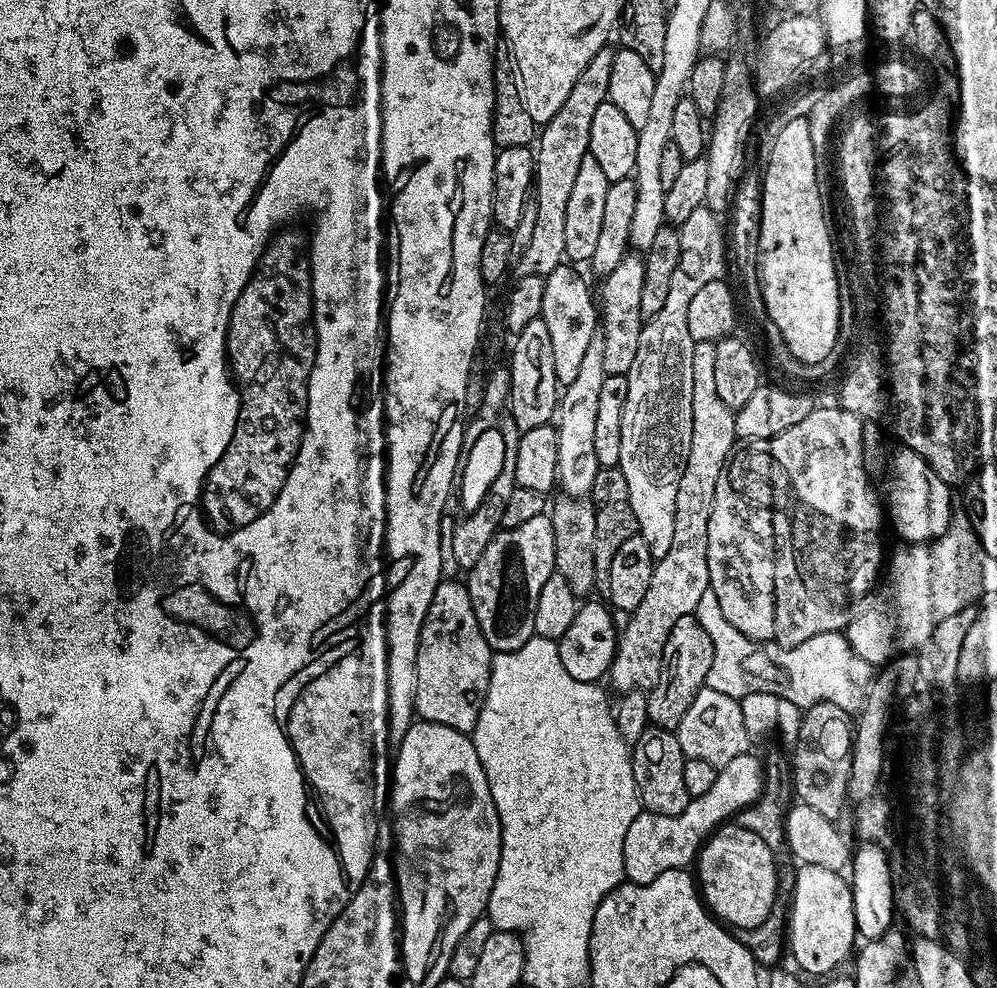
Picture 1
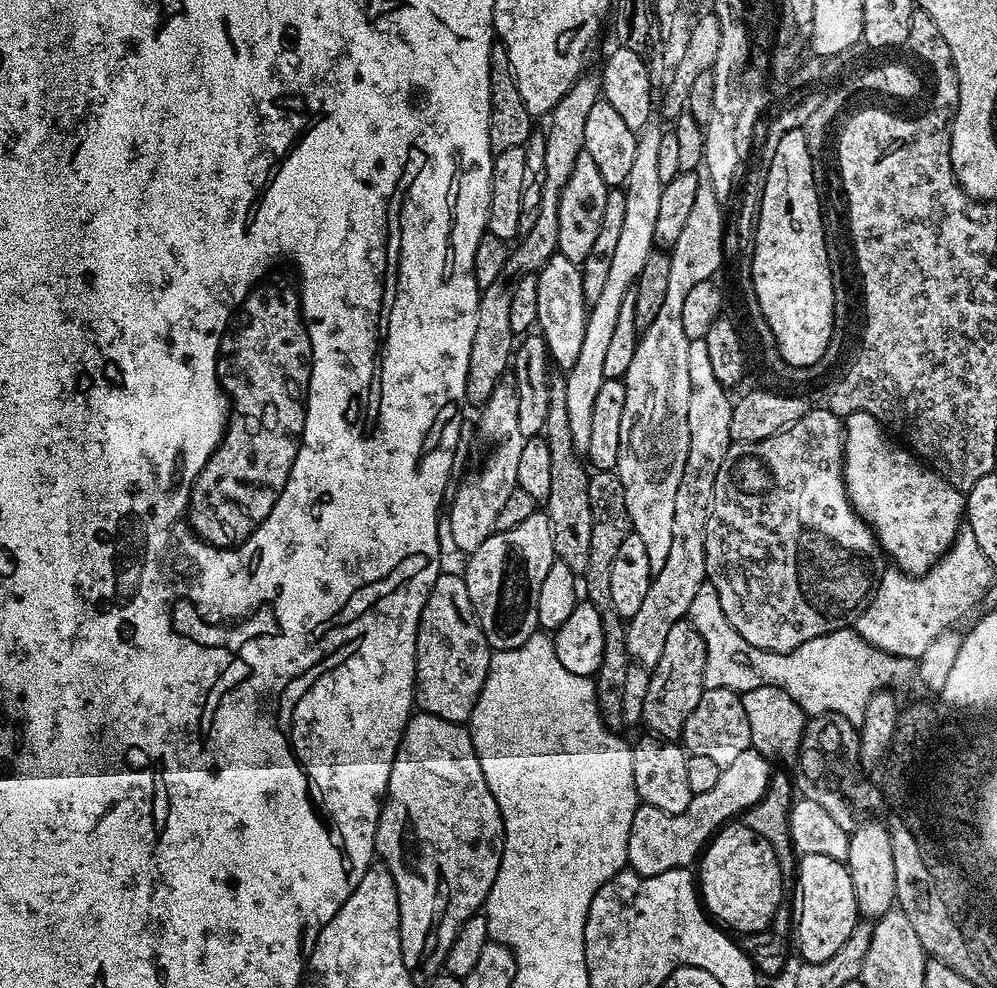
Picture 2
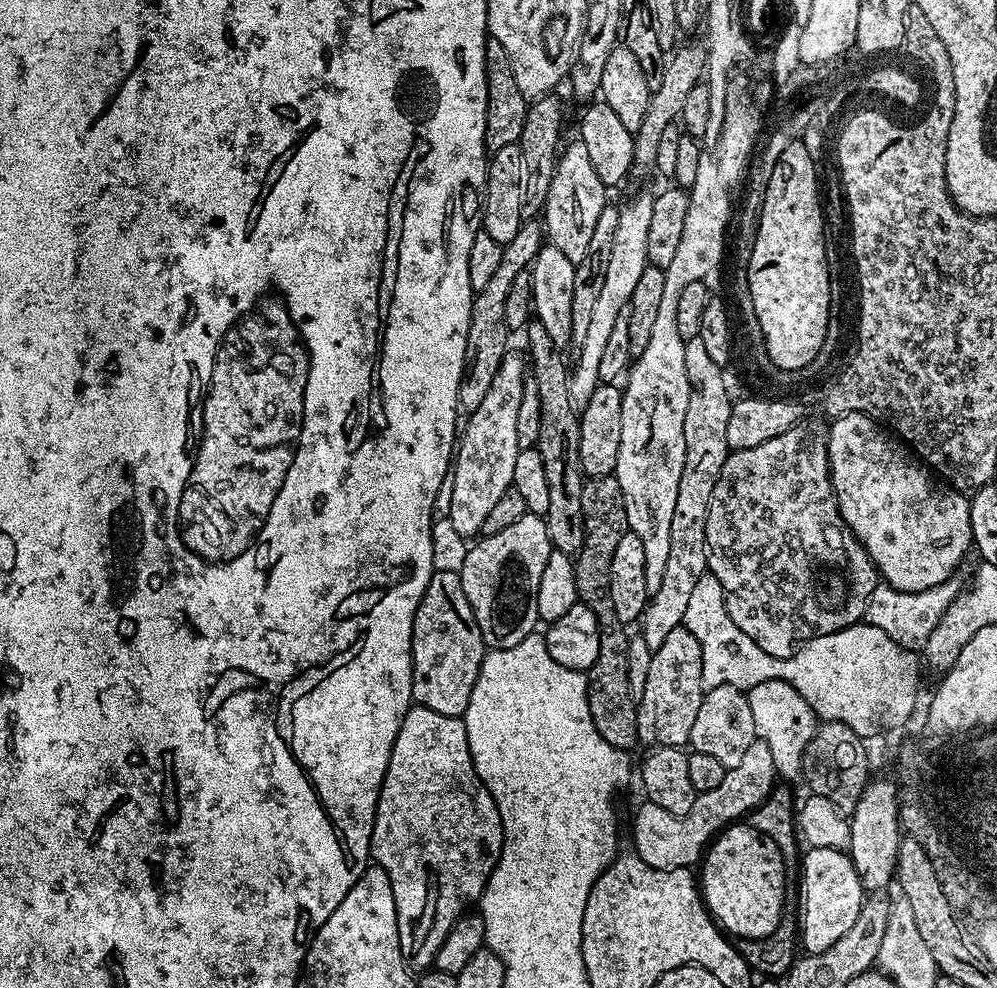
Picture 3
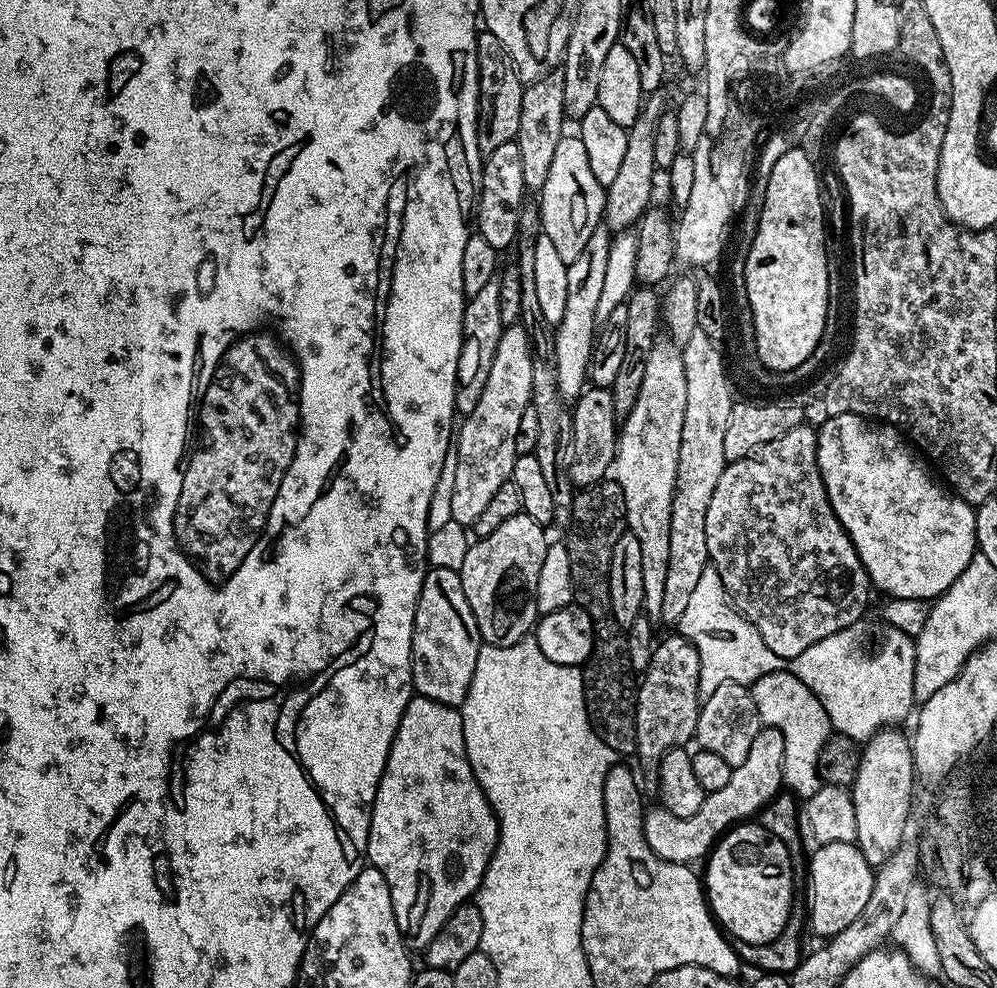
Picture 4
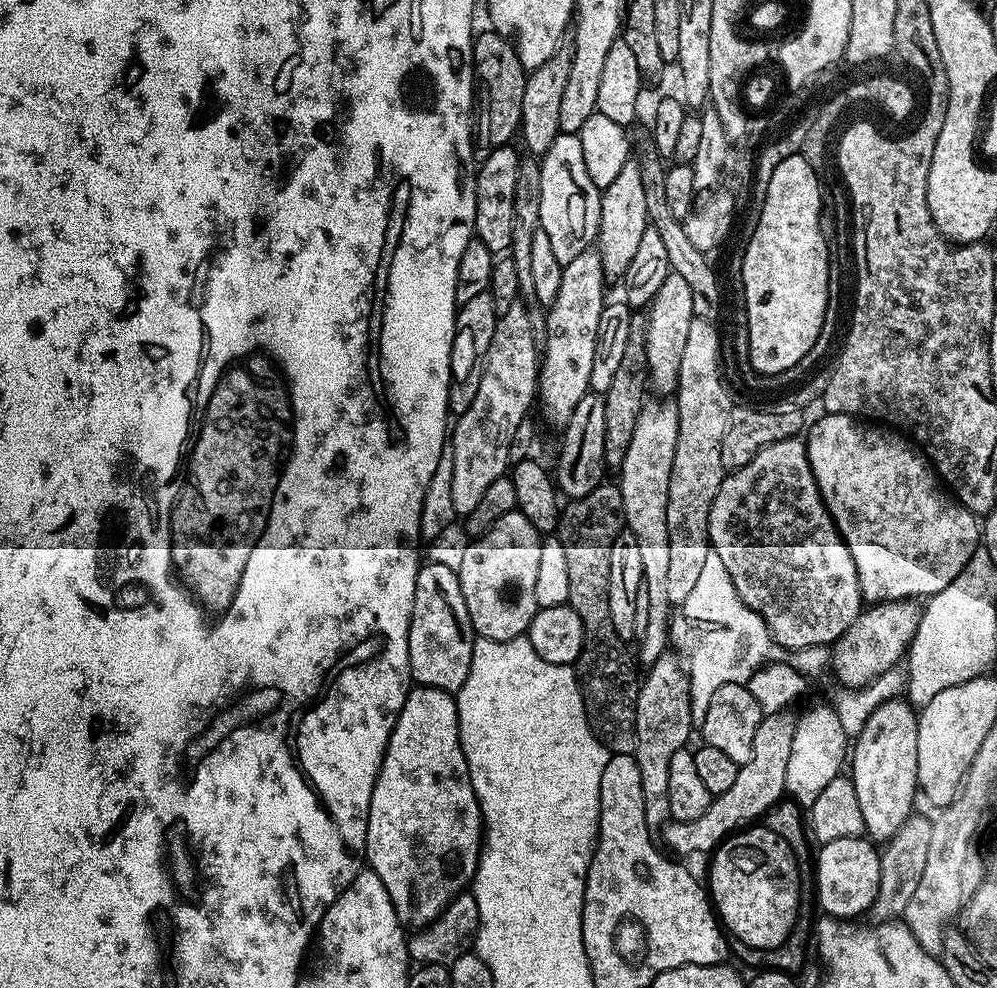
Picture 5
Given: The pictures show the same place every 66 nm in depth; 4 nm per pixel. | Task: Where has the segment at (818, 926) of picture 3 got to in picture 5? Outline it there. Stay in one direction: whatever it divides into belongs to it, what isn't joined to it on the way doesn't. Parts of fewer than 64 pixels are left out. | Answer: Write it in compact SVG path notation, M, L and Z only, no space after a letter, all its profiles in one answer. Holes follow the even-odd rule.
M864 836L854 838L834 838L834 842L820 844L814 856L814 873L816 872L816 900L825 917L860 918L872 907L880 885L880 852L871 839Z

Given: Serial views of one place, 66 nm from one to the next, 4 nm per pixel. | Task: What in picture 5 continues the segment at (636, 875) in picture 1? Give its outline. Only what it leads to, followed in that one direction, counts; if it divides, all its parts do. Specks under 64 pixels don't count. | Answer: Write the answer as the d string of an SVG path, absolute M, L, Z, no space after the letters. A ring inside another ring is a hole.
M787 711L770 712L761 719L758 730L754 730L754 750L750 754L750 762L740 765L738 778L734 778L734 786L726 790L726 794L715 797L712 805L702 814L702 818L694 818L694 822L681 820L664 825L664 840L676 852L688 856L691 852L708 852L719 845L729 834L751 825L755 818L763 817L771 804L785 795L786 758L790 758L790 742L792 741L793 717Z

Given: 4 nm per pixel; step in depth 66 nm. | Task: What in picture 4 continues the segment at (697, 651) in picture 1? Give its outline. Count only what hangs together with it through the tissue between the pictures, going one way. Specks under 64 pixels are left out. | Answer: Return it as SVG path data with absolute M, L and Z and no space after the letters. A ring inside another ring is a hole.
M679 634L668 636L657 643L652 650L649 668L638 680L636 689L636 750L635 755L641 756L649 766L655 765L672 748L687 745L695 737L698 726L698 714L702 697L700 694L700 663L698 652L686 637Z

